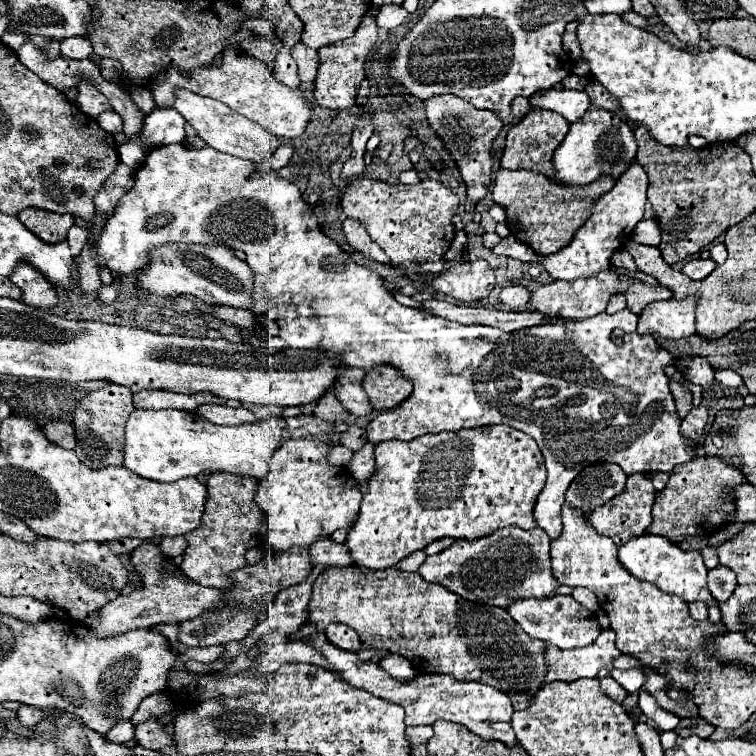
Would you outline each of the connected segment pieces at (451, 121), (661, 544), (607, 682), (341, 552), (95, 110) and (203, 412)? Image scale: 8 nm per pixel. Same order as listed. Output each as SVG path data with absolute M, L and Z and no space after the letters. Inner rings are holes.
M452 94L428 98L424 102L424 110L426 110L428 124L434 128L436 136L442 140L448 154L454 158L454 162L462 174L462 180L466 182L468 204L476 206L488 194L488 188L492 184L492 166L494 166L492 142L504 124L500 122L500 118L494 112L478 110L470 102L456 98Z
M644 534L640 538L632 538L626 544L622 544L618 556L620 556L620 562L626 562L626 570L630 574L634 574L640 580L656 584L660 590L668 594L682 596L686 602L694 602L694 600L704 600L706 604L716 602L706 586L708 568L702 560L700 550L680 550L676 544L670 544L662 536Z
M610 676L602 678L602 680L600 680L600 686L602 686L602 692L604 692L608 698L612 698L614 702L624 702L624 698L628 696L628 692L626 692L616 680L612 680Z
M328 536L318 538L310 546L310 558L312 558L314 566L320 566L320 568L330 568L330 566L346 568L346 566L354 564L348 554L348 548L344 544L332 542Z
M80 82L80 88L78 88L78 108L96 118L100 112L106 112L106 110L112 110L112 106L108 104L108 98L104 94L100 94L92 84L88 82Z
M204 404L196 410L202 418L206 418L212 424L222 424L222 426L234 426L234 424L246 424L254 422L256 416L246 410L246 408L228 408L228 406L218 406L218 404Z

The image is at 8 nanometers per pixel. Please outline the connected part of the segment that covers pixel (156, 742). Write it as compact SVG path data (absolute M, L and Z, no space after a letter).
M152 718L144 724L138 724L134 738L140 746L150 748L150 750L162 750L162 748L174 744L174 738L164 732L164 726L158 724L156 718Z

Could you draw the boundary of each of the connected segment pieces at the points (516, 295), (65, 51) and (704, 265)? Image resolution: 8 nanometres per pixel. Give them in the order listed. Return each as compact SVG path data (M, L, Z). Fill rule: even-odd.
M506 286L500 292L500 300L512 310L522 310L530 300L530 290L526 290L524 286Z
M72 36L66 40L60 40L60 52L62 52L62 56L72 58L72 60L84 60L84 58L90 58L92 44L86 38Z
M694 258L694 260L690 260L690 262L686 262L684 264L684 268L682 268L682 272L688 276L688 278L692 278L692 280L702 280L702 278L706 278L712 270L714 270L716 266L714 266L714 262L710 260L710 258Z

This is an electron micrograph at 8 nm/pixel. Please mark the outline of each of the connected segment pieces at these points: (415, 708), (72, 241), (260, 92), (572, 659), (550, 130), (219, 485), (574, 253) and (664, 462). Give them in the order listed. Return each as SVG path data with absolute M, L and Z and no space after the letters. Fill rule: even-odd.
M320 632L312 634L306 640L312 640L312 644L324 652L324 658L330 664L334 664L334 668L344 676L344 680L348 684L352 684L354 688L366 690L378 698L400 704L406 710L406 726L434 724L436 720L450 720L450 722L464 724L470 732L474 732L476 736L482 736L488 742L498 740L508 746L518 744L514 730L512 730L512 724L510 724L514 708L512 708L510 696L506 692L500 692L500 690L486 686L486 684L480 684L480 682L460 682L460 680L446 676L446 674L416 676L410 682L392 680L378 664L374 664L370 660L364 662L364 660L360 660L360 656L356 652L344 652L344 650L332 646L326 640L326 636Z
M72 226L70 228L70 232L68 232L68 246L70 246L70 252L72 252L72 256L76 258L78 254L80 254L80 250L82 250L82 246L86 244L84 240L88 240L88 236L90 236L90 232L84 232L84 228L80 228L80 226Z
M236 48L222 52L222 64L210 64L208 68L198 68L188 74L182 74L178 68L164 68L162 82L156 80L150 84L152 98L158 108L166 106L170 108L174 104L176 90L190 90L200 96L210 96L214 100L224 102L232 110L240 112L242 116L248 116L250 120L262 124L266 130L276 134L278 138L298 138L304 134L306 124L312 116L312 104L304 96L302 88L288 88L278 84L276 76L272 76L272 68L269 68L260 58L250 56L242 52L242 60L236 60Z
M602 630L598 640L588 644L588 648L560 650L548 644L546 646L548 672L544 682L546 684L554 680L574 682L578 678L594 678L594 674L598 674L598 668L602 668L604 664L612 664L612 660L618 656L620 650L614 646L612 630Z
M530 110L516 126L512 126L508 130L506 148L504 148L500 166L506 170L532 170L532 172L540 172L548 178L554 178L556 170L552 168L552 152L558 148L558 144L562 144L568 128L570 128L570 124L566 122L566 118L562 118L556 112Z
M214 472L208 478L208 502L202 524L186 534L188 548L182 556L180 570L200 586L228 588L228 574L246 564L244 552L266 541L268 524L262 510L254 502L258 480L252 476L232 476L230 472Z
M636 162L630 164L628 170L624 172L624 176L620 176L620 180L616 182L616 186L608 194L604 194L602 198L596 200L592 216L576 232L574 240L564 250L560 250L552 256L540 258L546 272L558 280L576 280L576 278L588 278L588 276L594 276L594 274L606 270L610 264L610 256L618 248L624 246L624 242L628 240L626 234L632 234L634 226L644 216L646 188L648 188L648 176L646 176L644 168L640 168L640 164L636 164Z
M170 144L164 148L154 148L152 152L148 152L148 160L144 160L144 164L136 170L134 176L134 186L120 198L120 202L116 204L116 208L112 210L112 214L106 218L106 226L98 238L98 242L94 244L94 252L96 252L96 260L100 266L108 266L112 274L116 276L124 276L130 272L140 270L146 262L148 262L148 252L152 250L152 246L158 244L166 244L166 242L198 242L198 244L224 244L228 248L236 248L242 250L246 254L246 262L254 272L254 292L256 298L260 298L260 290L264 290L266 300L266 308L264 312L260 312L260 308L256 308L254 316L256 316L256 324L264 326L264 330L270 336L282 336L282 340L288 342L290 348L306 348L306 350L330 350L330 352L342 352L344 356L344 364L350 368L364 368L370 370L372 366L378 364L390 364L402 370L402 374L406 378L410 378L414 382L414 392L410 394L410 398L406 398L400 406L388 410L388 412L380 412L366 428L368 432L368 440L372 444L380 444L384 440L414 440L422 434L432 434L432 432L442 432L442 430L460 430L460 428L476 428L476 426L488 426L488 424L512 424L512 428L532 436L536 440L536 444L542 450L542 456L546 460L546 470L548 470L548 480L544 490L540 492L538 500L536 500L536 508L534 508L534 518L536 524L546 530L546 534L556 540L558 534L562 532L562 520L560 520L560 510L564 506L564 494L566 488L570 486L570 482L582 472L582 468L586 468L588 464L596 464L596 462L614 462L620 468L624 468L626 474L652 474L652 472L666 472L670 474L672 468L680 462L690 462L696 456L696 448L690 448L686 444L686 440L680 436L680 418L676 414L676 406L673 395L668 388L668 376L664 374L666 366L674 365L684 370L686 378L689 382L699 385L703 388L712 385L712 366L708 364L706 358L702 356L682 356L678 358L674 354L670 354L666 348L662 348L652 336L644 336L633 332L637 328L638 316L625 308L615 314L607 314L602 312L598 316L586 318L586 320L560 320L556 324L540 324L534 328L524 328L520 332L500 332L500 328L492 328L492 326L464 326L464 324L456 324L450 320L444 320L440 316L432 316L428 312L422 312L418 308L408 308L402 306L394 300L392 292L384 286L384 280L378 272L374 272L368 266L360 266L356 264L348 252L344 252L340 248L340 244L336 240L330 240L328 236L324 236L320 232L318 220L312 214L310 206L302 200L300 190L278 176L278 172L256 172L256 164L250 160L242 160L224 152L218 152L210 146L204 146L200 150L188 148L184 144ZM614 329L622 329L624 334L624 342L620 346L616 346L611 340L611 333ZM504 406L514 406L512 416L502 414Z

